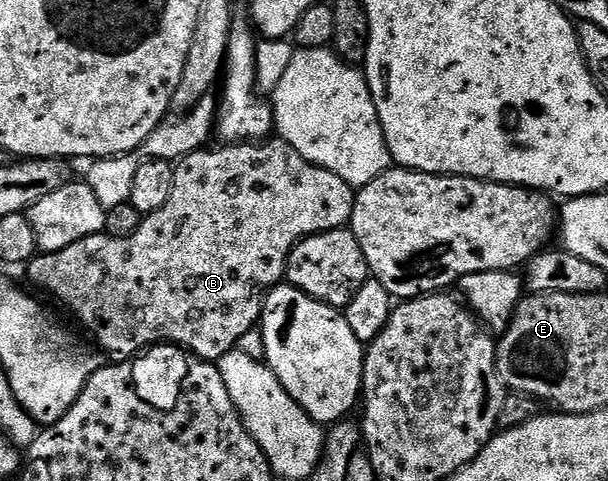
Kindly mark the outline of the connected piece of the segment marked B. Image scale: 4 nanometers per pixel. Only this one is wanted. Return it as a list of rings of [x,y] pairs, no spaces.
[[[263,139],[258,143],[223,143],[218,147],[220,149],[215,150],[204,147],[179,158],[174,166],[173,191],[169,191],[165,207],[146,214],[140,220],[137,231],[133,231],[133,235],[109,237],[106,232],[95,233],[92,237],[86,237],[77,243],[69,243],[69,247],[56,253],[39,253],[32,257],[26,266],[28,279],[37,288],[52,293],[99,340],[104,354],[112,353],[115,356],[112,358],[115,359],[130,359],[148,347],[170,343],[186,349],[188,353],[204,361],[219,362],[225,354],[236,348],[238,341],[247,331],[260,324],[263,316],[263,299],[267,296],[269,287],[274,287],[284,280],[287,257],[291,254],[292,247],[304,237],[312,237],[314,233],[327,233],[331,229],[342,229],[350,222],[356,190],[331,171],[307,162],[285,140]]]

